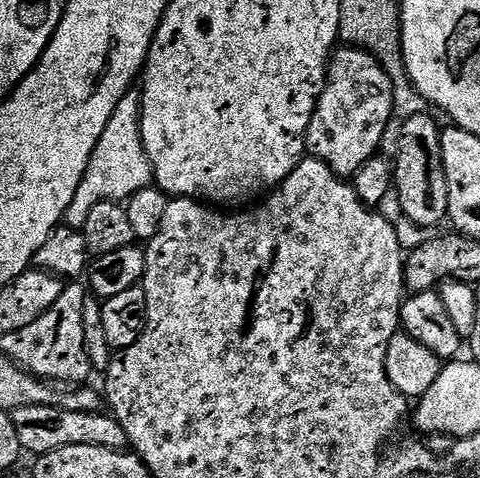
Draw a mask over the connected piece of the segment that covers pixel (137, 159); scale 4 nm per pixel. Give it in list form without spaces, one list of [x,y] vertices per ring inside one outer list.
[[[130,92],[114,108],[114,116],[110,116],[110,124],[106,124],[106,132],[102,132],[102,140],[98,140],[90,156],[86,176],[82,176],[82,184],[78,184],[78,192],[74,192],[70,208],[66,208],[63,225],[83,228],[94,204],[127,203],[134,192],[153,185],[153,182],[152,165],[140,131],[140,94]]]

